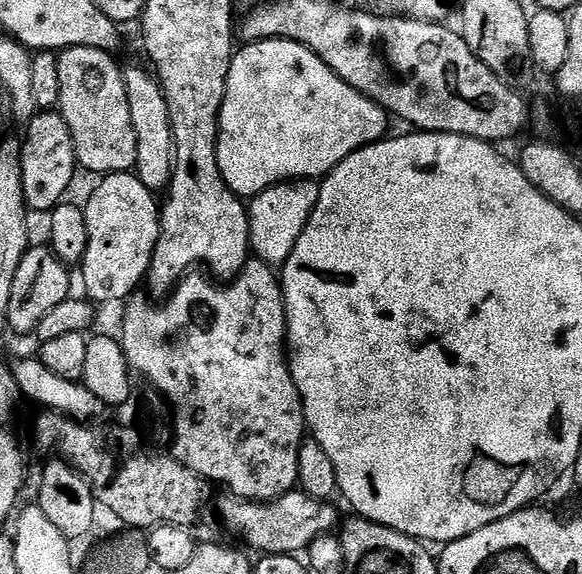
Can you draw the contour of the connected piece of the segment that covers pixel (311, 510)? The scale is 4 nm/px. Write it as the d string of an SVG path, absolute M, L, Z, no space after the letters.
M300 489L270 501L240 499L238 495L223 493L219 499L217 519L226 530L228 527L233 534L243 535L244 541L258 553L298 556L306 552L318 535L332 534L340 526L339 511L333 504L315 499Z

